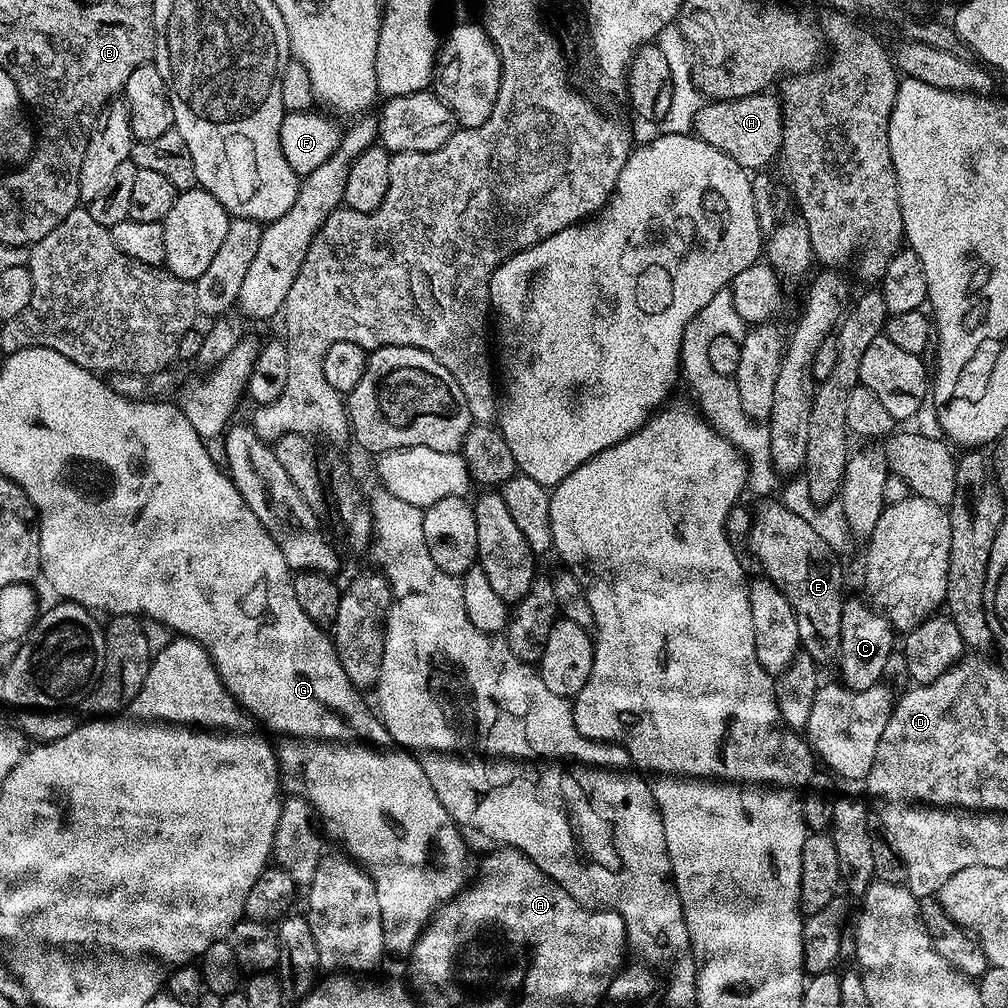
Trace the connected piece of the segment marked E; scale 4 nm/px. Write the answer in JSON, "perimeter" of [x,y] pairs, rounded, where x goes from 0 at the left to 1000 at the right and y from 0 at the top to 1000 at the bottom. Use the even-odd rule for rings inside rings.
{"perimeter":[[[758,494],[753,499],[754,501],[748,504],[742,540],[746,544],[746,549],[752,554],[754,567],[765,579],[772,581],[776,589],[780,589],[780,597],[784,597],[788,605],[788,613],[792,613],[795,644],[802,647],[804,653],[808,653],[811,661],[818,661],[817,659],[823,658],[824,655],[826,658],[833,650],[835,601],[839,594],[837,567],[829,557],[830,549],[815,536],[814,531],[804,522],[803,518],[800,518],[799,514],[779,504],[773,495]]]}

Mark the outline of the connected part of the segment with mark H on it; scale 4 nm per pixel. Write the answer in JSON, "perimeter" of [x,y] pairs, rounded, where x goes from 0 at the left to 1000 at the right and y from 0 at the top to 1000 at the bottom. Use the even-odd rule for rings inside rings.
{"perimeter":[[[755,93],[731,99],[708,99],[697,102],[688,124],[689,134],[696,141],[704,141],[716,153],[728,157],[732,165],[743,169],[758,169],[766,158],[775,154],[774,142],[778,136],[778,112],[769,94]]]}

